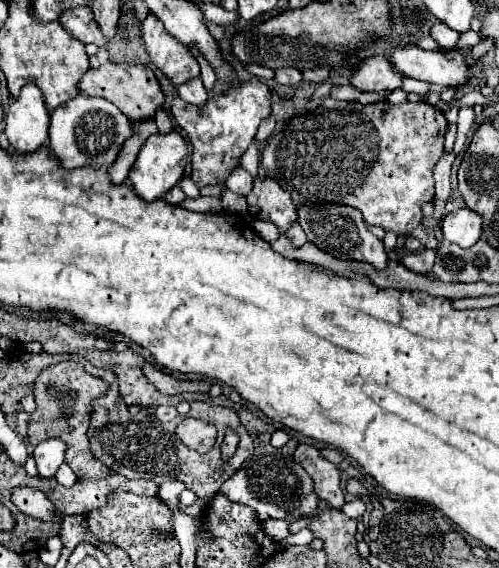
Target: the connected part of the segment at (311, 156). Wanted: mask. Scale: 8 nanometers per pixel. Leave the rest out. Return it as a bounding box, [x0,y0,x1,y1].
[261,98,447,236]

